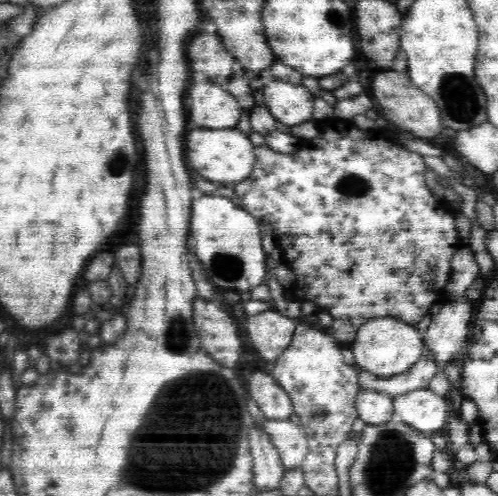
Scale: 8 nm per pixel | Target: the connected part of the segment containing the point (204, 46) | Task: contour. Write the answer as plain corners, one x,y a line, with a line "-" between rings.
212,29
203,30
201,35
193,37
186,47
189,65
199,75
207,75
219,85
227,85
233,75
235,58
223,45
222,38

